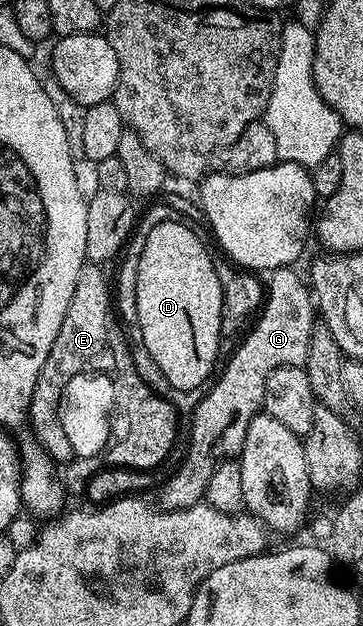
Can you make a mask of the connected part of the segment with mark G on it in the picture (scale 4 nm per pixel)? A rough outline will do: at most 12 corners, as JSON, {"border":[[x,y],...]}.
{"border":[[294,268],[269,275],[256,321],[194,410],[165,509],[205,499],[241,455],[281,366],[305,367],[316,325]]}

